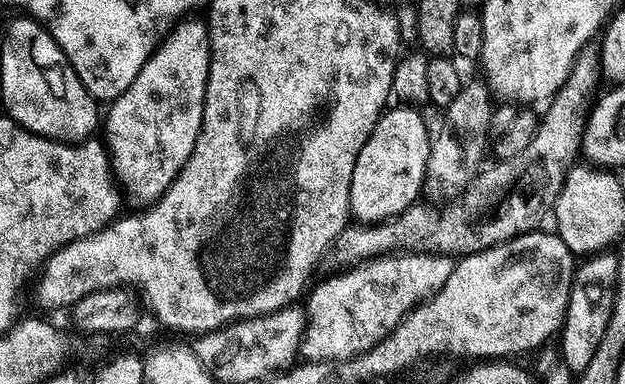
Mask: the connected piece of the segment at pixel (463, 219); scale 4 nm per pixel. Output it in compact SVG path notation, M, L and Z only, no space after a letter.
M588 43L575 57L563 86L550 98L546 106L547 114L542 114L539 129L529 147L525 147L525 151L516 157L505 157L496 160L496 165L487 165L472 179L461 200L439 213L437 243L449 251L456 245L460 249L458 252L463 255L480 253L482 249L534 233L546 217L548 220L555 208L557 195L561 195L567 172L580 156L587 117L600 92L601 78L599 45Z

